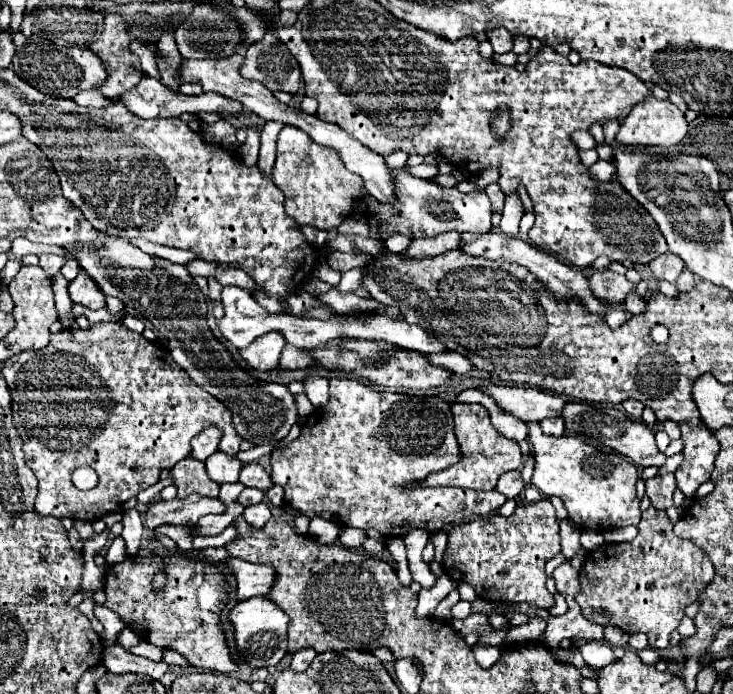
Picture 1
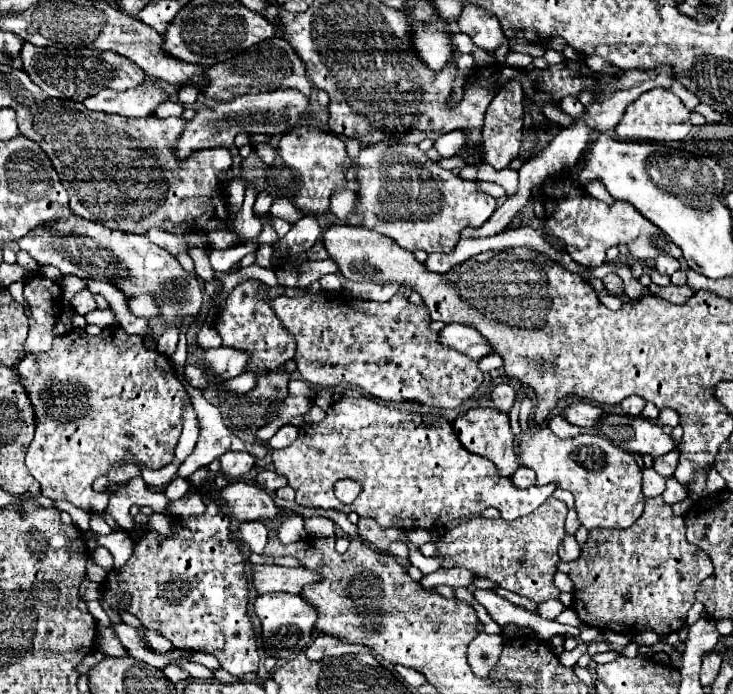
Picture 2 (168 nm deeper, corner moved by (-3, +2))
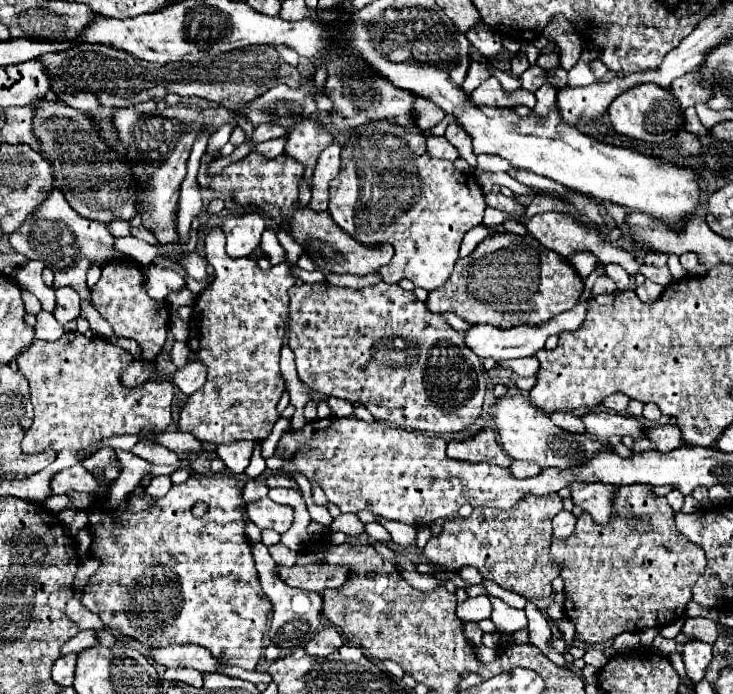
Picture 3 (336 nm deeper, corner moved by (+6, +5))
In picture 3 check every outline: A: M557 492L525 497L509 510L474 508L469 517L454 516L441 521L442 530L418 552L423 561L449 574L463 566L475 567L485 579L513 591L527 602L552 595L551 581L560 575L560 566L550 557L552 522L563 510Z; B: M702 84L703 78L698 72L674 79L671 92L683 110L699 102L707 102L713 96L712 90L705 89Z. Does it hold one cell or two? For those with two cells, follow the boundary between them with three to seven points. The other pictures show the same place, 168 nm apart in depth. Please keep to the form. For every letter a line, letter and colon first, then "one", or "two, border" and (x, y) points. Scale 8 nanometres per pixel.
A: one
B: one

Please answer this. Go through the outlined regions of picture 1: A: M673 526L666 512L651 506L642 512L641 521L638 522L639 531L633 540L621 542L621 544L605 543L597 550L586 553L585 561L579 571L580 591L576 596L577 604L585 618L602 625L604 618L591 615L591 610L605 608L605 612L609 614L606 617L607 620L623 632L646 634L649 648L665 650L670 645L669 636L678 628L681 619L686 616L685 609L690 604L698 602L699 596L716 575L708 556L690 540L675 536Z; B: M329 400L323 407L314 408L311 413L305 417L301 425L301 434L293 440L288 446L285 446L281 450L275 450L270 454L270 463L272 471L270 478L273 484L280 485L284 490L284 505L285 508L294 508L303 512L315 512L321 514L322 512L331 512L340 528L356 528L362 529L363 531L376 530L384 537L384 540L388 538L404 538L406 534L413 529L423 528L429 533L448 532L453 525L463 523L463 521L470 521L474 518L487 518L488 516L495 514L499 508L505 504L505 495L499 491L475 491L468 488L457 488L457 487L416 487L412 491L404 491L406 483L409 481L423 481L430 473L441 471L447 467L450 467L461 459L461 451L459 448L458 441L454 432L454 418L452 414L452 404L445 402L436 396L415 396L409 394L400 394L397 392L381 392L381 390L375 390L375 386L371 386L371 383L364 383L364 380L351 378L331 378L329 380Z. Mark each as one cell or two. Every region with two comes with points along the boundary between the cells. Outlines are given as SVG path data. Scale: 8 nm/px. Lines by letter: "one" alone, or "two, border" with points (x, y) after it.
A: one
B: one

